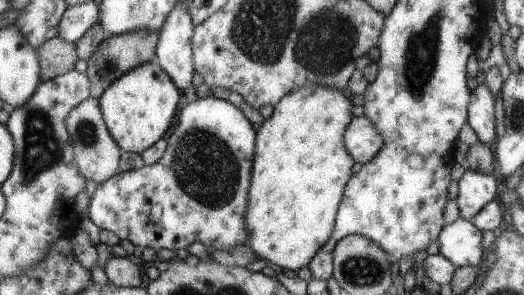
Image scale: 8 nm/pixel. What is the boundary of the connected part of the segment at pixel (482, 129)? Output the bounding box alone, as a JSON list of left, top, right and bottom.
[467,82,497,146]

